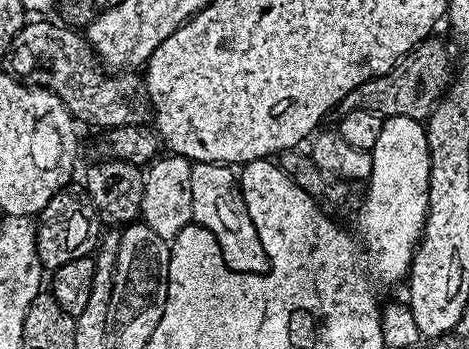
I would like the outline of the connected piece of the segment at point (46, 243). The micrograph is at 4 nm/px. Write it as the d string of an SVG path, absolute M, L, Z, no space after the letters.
M67 185L61 188L36 216L38 259L43 268L53 269L60 265L68 265L68 261L76 261L80 257L90 255L100 242L98 210L92 205L85 186L74 186Z

